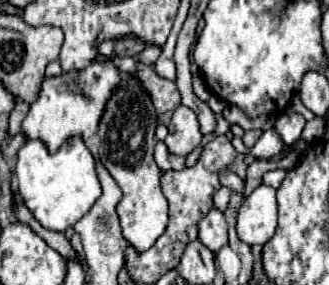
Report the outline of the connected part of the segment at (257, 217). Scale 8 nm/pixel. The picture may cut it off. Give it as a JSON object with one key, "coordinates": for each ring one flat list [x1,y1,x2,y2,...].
{"coordinates":[[258,186,238,212,238,238,250,246,264,246,276,232,278,205,276,190,270,186]]}

